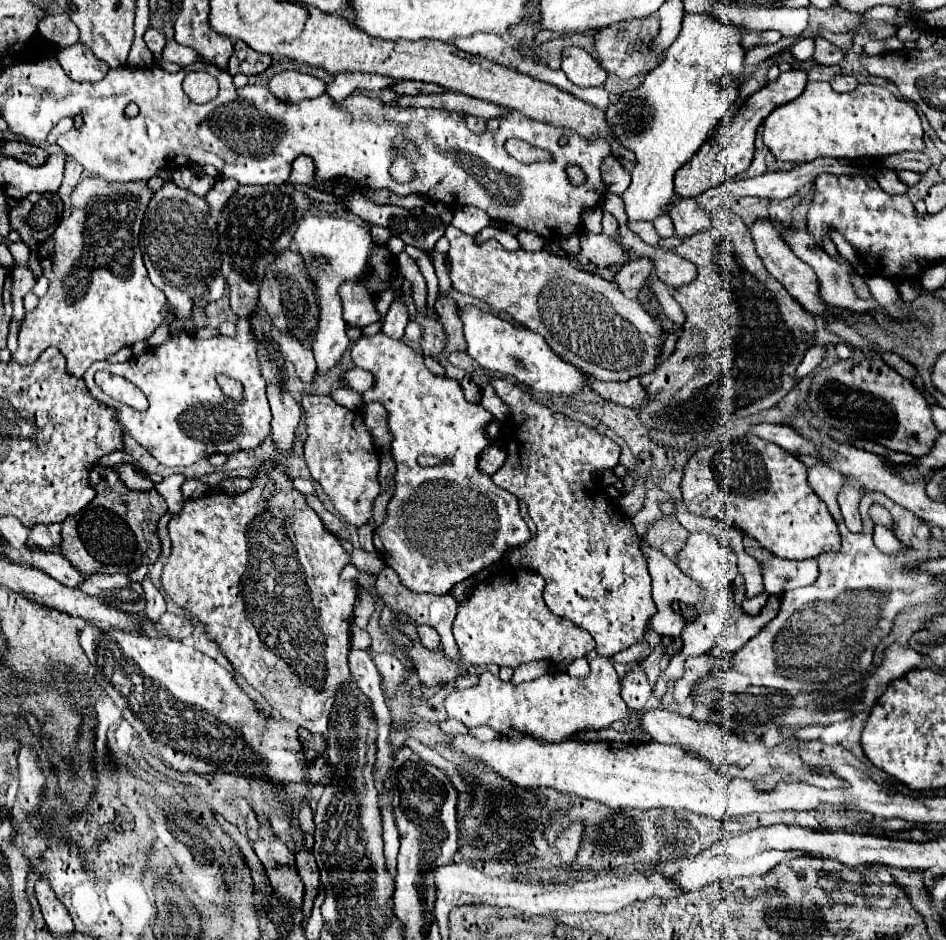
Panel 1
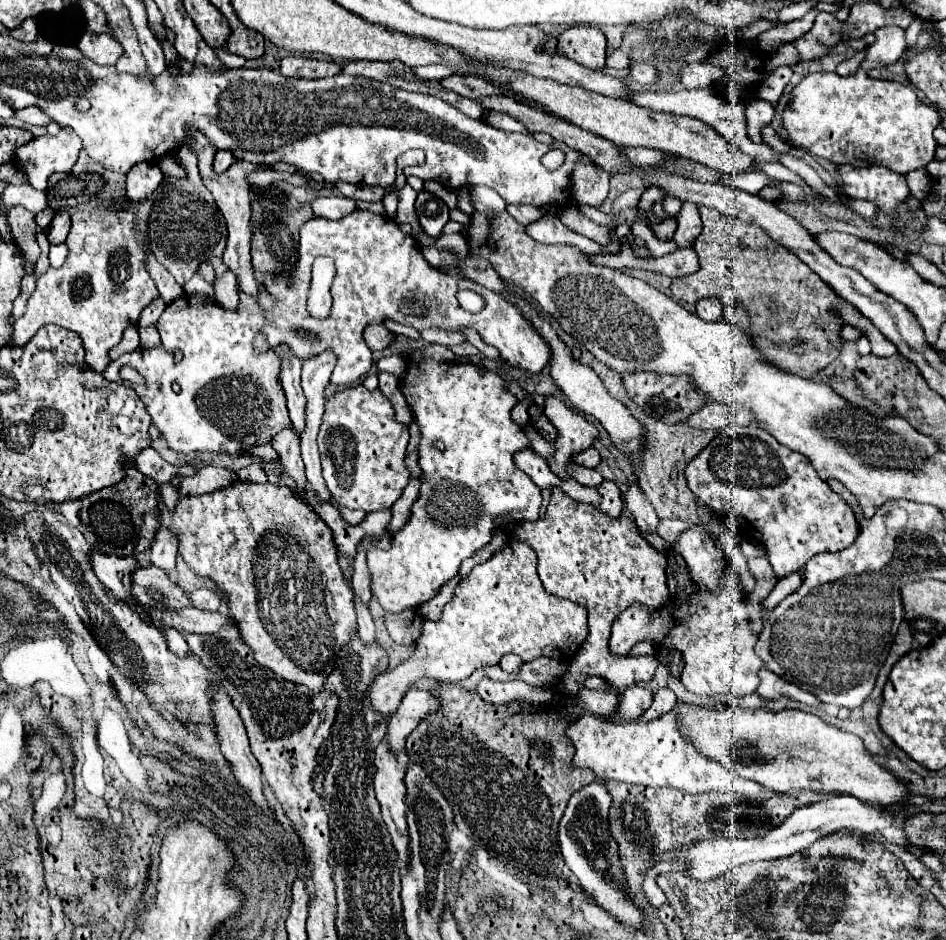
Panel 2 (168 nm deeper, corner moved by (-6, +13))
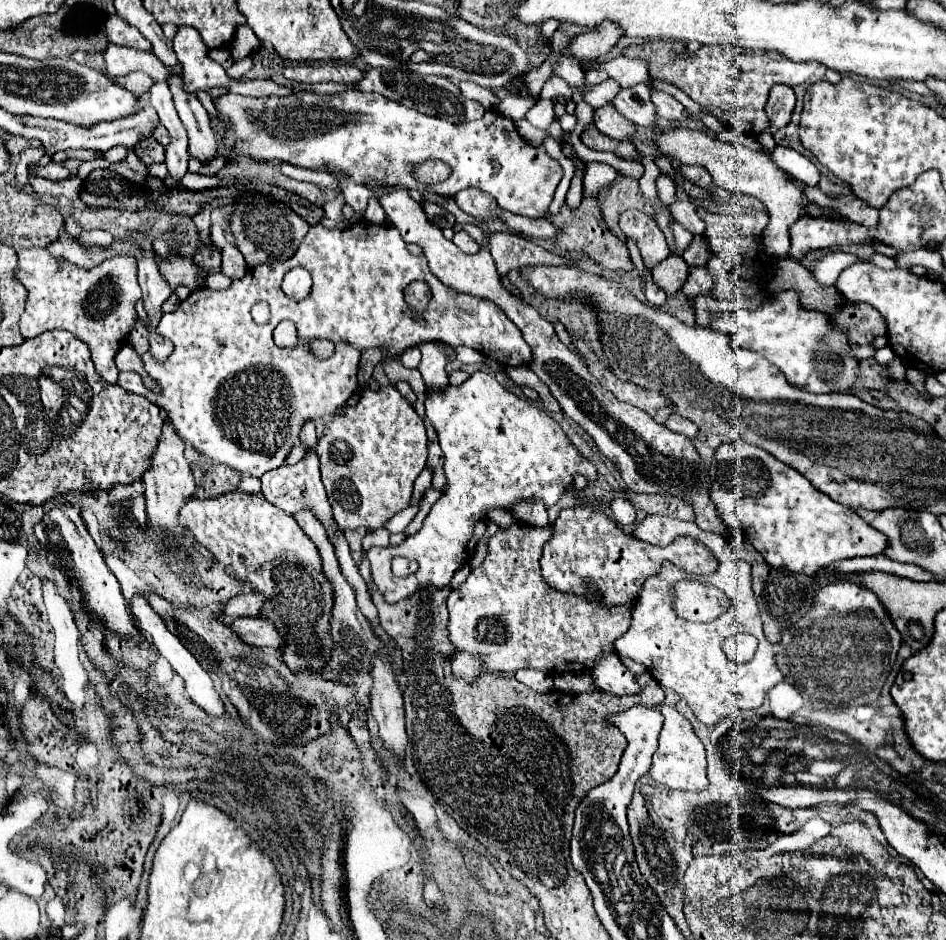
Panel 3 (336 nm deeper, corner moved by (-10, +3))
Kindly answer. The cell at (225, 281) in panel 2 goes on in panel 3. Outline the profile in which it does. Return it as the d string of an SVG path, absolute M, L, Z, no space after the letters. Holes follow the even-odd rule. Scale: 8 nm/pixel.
M212 273L212 275L208 275L208 279L206 279L206 287L210 287L210 289L228 289L230 287L230 277L226 277L224 273Z

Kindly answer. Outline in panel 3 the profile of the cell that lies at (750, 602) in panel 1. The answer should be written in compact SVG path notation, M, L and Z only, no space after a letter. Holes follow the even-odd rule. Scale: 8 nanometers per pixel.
M736 441L736 443L722 443L716 449L714 461L710 465L712 477L712 501L730 531L742 533L758 553L772 565L772 567L786 567L796 573L814 575L820 569L832 565L834 561L850 559L850 557L864 557L864 555L882 555L884 547L888 547L888 537L858 517L852 509L842 507L840 503L828 499L828 495L810 487L810 481L802 477L792 467L784 465L768 451L762 451L756 445Z

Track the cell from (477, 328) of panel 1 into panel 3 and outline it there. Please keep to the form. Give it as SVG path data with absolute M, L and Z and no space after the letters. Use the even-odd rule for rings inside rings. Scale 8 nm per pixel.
M320 223L312 225L306 237L302 239L298 251L286 261L260 263L250 267L242 279L234 279L226 291L214 291L200 287L190 293L186 301L178 305L176 311L164 313L158 333L168 337L174 343L174 353L160 365L152 359L150 353L142 355L144 369L152 377L160 393L148 389L138 373L120 373L118 385L130 393L144 395L152 403L164 409L166 417L172 421L174 429L184 441L190 441L194 449L216 463L224 463L242 475L262 477L266 471L284 465L290 449L298 441L300 423L304 419L316 419L332 415L342 407L348 397L358 389L358 365L362 349L378 347L390 355L402 355L406 349L416 347L426 341L444 341L452 347L466 345L486 357L498 361L502 367L526 365L532 359L530 347L526 345L520 329L506 317L506 313L488 299L460 293L436 279L428 269L424 255L410 255L406 243L400 239L396 227L372 225L372 223L354 223L344 231L324 229ZM292 267L304 267L312 275L312 291L306 299L294 301L284 295L280 289L282 277ZM410 281L426 281L432 287L432 303L420 315L414 315L404 301L404 287ZM266 301L270 305L270 321L258 325L252 321L250 309L254 303ZM284 319L294 321L298 331L298 343L294 347L278 347L272 339L272 331ZM312 339L334 341L336 351L328 359L316 359L310 351Z

